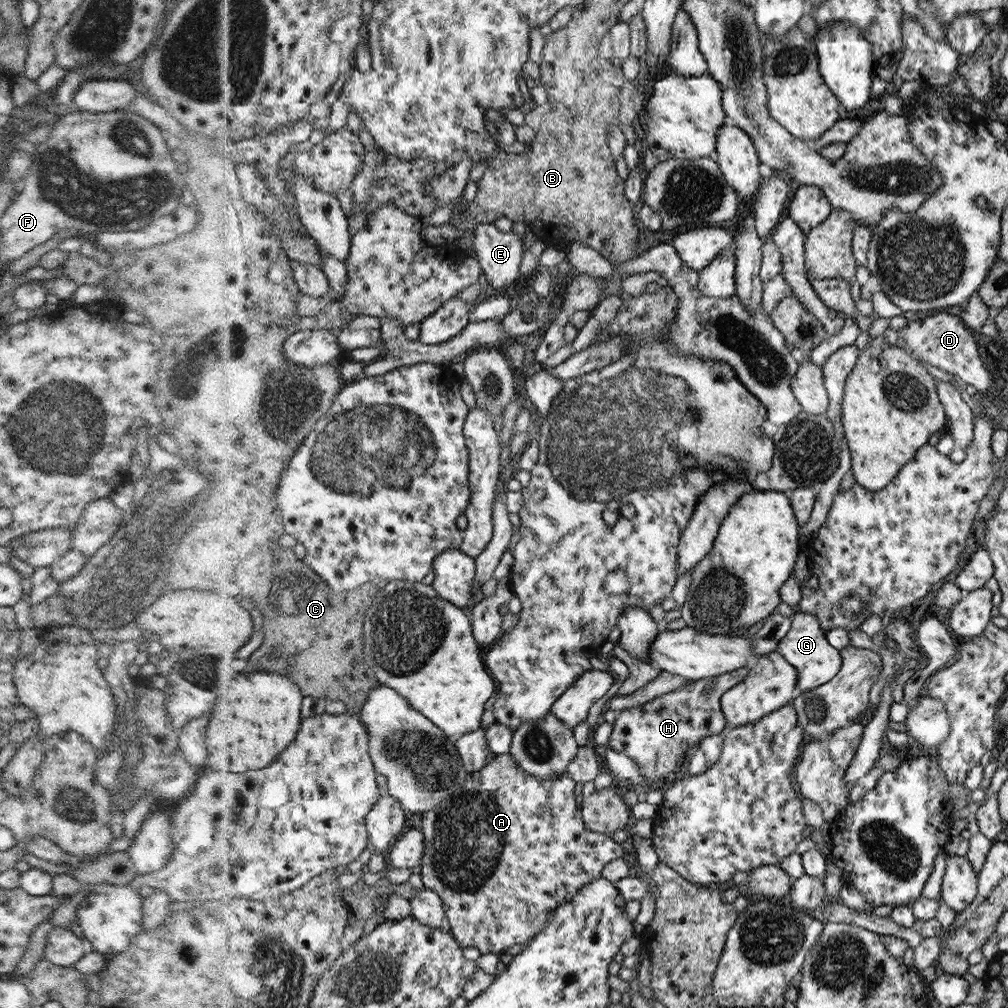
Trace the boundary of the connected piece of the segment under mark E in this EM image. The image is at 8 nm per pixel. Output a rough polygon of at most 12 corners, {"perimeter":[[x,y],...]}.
{"perimeter":[[478,225],[474,256],[494,288],[520,276],[524,236]]}

